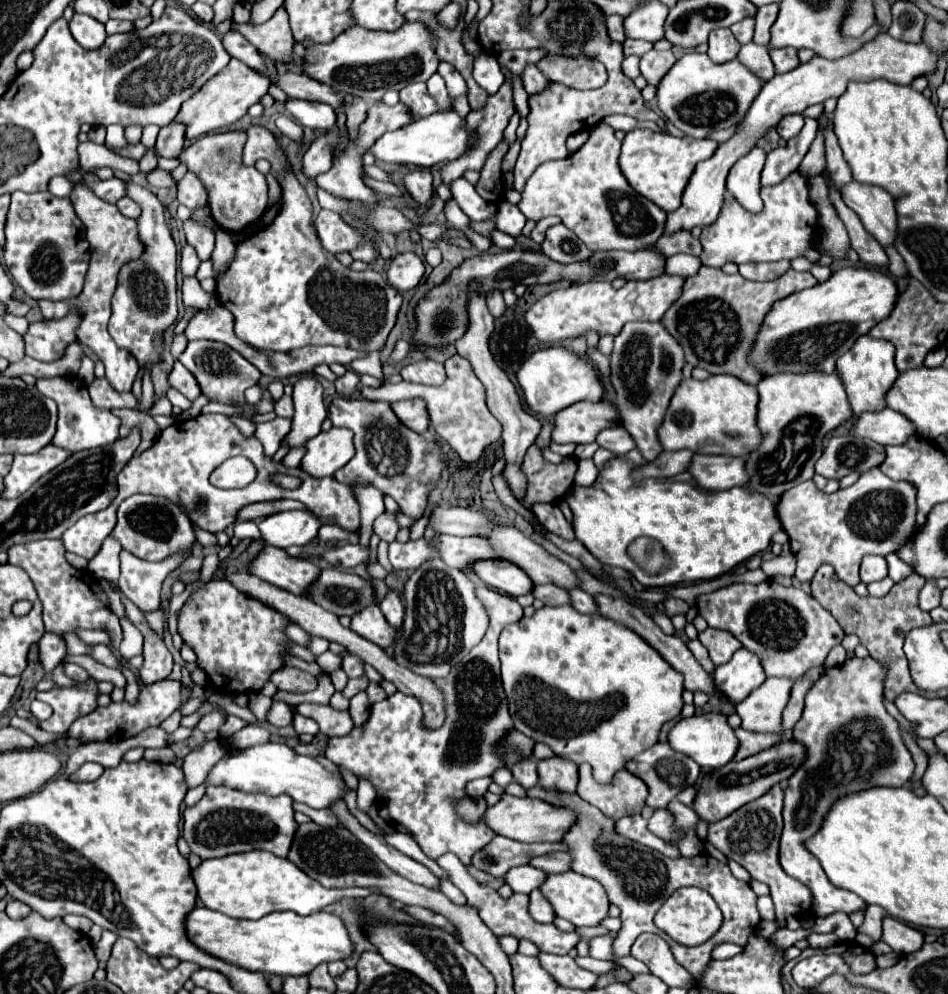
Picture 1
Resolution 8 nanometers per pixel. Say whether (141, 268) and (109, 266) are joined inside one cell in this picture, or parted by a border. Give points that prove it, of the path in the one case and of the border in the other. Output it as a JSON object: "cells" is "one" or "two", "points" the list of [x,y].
{"cells":"two","points":[[137,220],[140,241],[145,245],[145,253],[139,259],[130,261],[120,271],[118,288],[112,299],[109,321]]}

